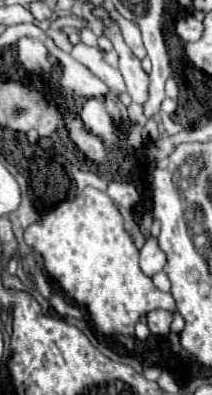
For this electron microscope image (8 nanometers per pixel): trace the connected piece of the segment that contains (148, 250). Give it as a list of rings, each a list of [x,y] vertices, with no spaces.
[[[149,238],[145,242],[145,246],[141,250],[139,264],[141,264],[141,270],[143,270],[145,276],[153,276],[153,274],[157,274],[157,272],[163,270],[163,266],[165,266],[165,254],[159,250],[155,238]]]

